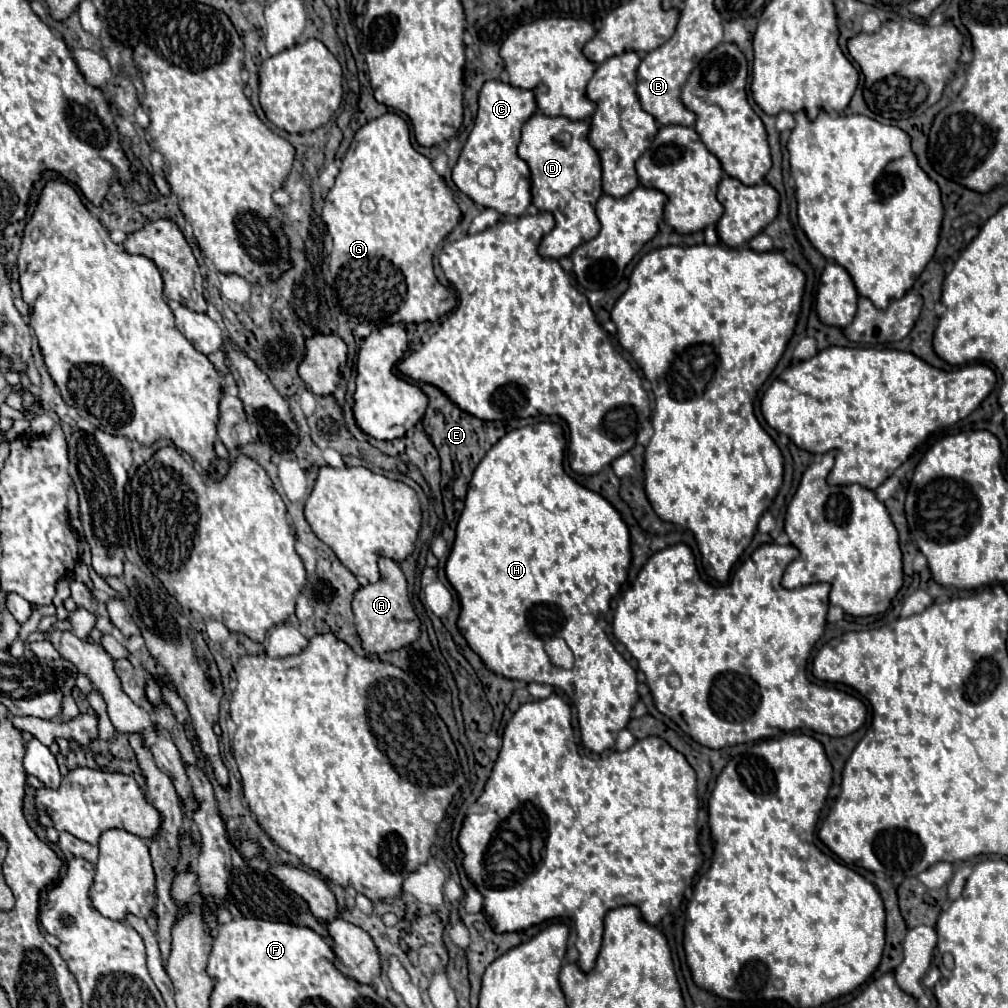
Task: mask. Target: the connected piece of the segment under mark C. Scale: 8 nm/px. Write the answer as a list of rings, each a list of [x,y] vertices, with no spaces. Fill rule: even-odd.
[[[489,80],[483,84],[479,92],[479,114],[475,118],[475,126],[461,150],[461,156],[451,172],[455,186],[467,194],[475,204],[483,208],[493,208],[503,216],[523,216],[527,206],[531,204],[531,178],[527,164],[517,158],[517,144],[521,140],[523,124],[535,114],[535,98],[533,92],[513,88],[505,82]],[[481,168],[495,170],[493,186],[485,188],[477,182],[477,172]]]

